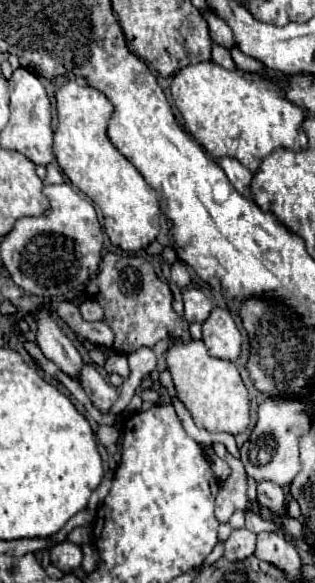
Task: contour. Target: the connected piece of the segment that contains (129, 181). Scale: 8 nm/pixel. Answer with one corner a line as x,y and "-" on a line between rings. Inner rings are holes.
64,79
56,89
58,127
54,133
54,155
72,185
86,193
104,215
104,229
110,241
124,251
140,251
158,235
160,205
156,191
144,181
136,167
108,139
108,121
114,105
88,83

